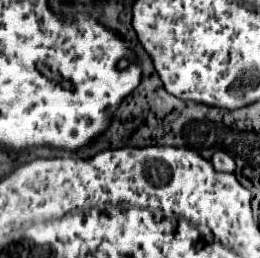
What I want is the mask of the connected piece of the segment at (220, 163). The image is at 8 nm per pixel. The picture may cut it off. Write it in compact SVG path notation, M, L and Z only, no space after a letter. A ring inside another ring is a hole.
M215 151L215 155L211 157L211 163L217 171L225 171L225 173L233 173L235 171L235 161L227 151Z

